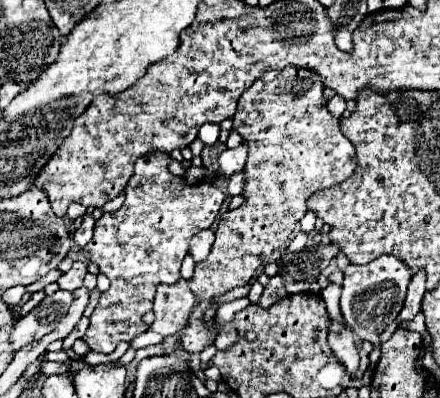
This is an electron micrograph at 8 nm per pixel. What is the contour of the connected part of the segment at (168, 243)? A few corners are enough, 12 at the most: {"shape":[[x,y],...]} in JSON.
{"shape":[[136,160],[86,258],[110,278],[84,340],[110,354],[148,328],[190,238],[226,198]]}

